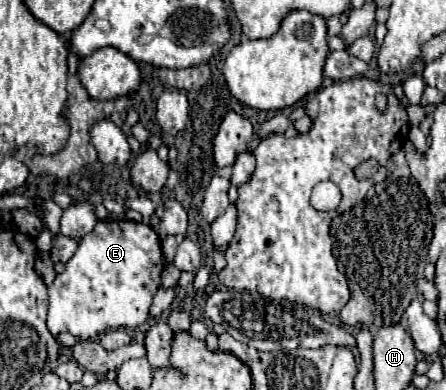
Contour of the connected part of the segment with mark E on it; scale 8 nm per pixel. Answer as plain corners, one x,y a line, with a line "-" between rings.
101,220
67,262
65,272
57,274
49,286
47,326
53,336
71,332
81,340
93,340
107,330
137,328
149,316
149,306
159,290
165,258
159,234
131,220

